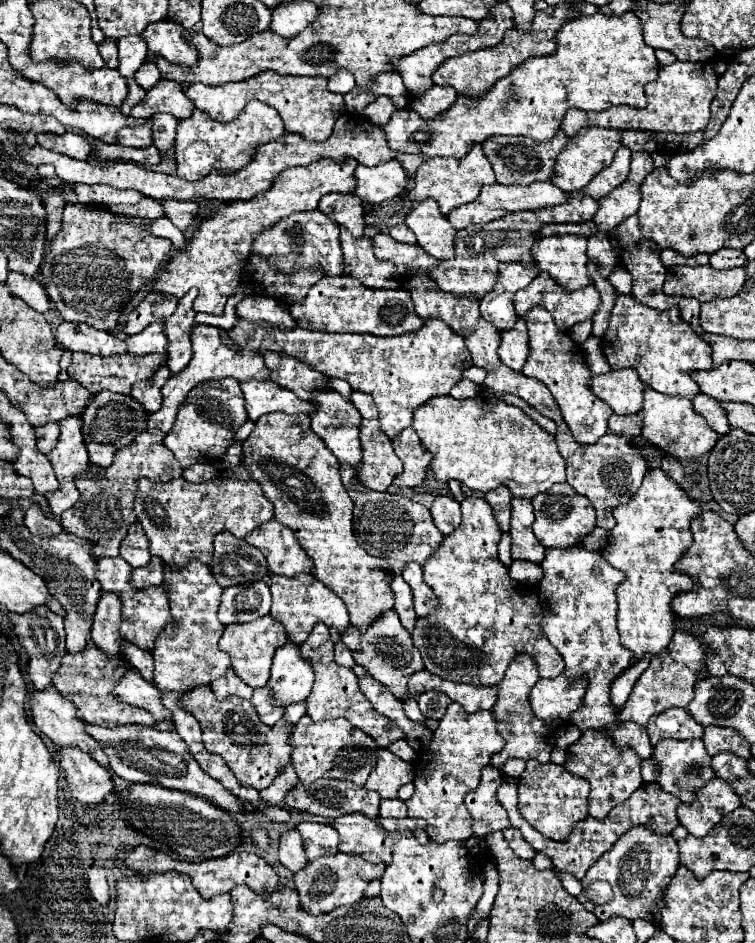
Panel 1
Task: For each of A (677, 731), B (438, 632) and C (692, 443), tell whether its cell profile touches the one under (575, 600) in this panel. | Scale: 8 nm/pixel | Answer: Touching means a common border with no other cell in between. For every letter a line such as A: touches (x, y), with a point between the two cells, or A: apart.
A: touches (648, 737)
B: touches (546, 635)
C: apart

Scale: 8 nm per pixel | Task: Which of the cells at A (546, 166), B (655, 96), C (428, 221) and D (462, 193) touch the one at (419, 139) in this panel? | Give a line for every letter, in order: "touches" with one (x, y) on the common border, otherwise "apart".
A: touches (520, 135)
B: touches (616, 105)
C: apart
D: touches (454, 156)

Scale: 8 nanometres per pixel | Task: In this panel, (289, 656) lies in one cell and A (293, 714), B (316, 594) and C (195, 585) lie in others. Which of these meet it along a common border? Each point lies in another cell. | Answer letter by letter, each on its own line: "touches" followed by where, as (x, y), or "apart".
A: touches (296, 701)
B: touches (293, 641)
C: apart

